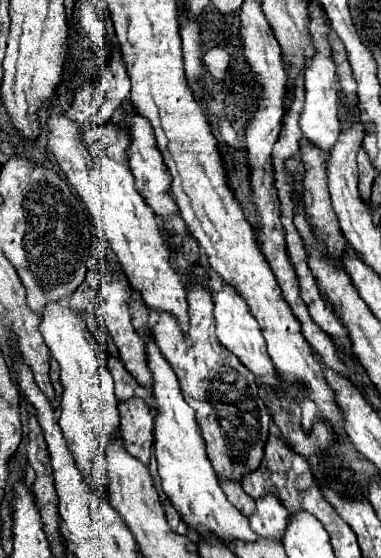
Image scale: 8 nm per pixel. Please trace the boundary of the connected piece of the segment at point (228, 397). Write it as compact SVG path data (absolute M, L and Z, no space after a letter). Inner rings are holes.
M200 283L188 287L188 303L188 337L182 335L176 319L170 313L158 313L158 319L152 327L152 335L160 353L166 357L180 381L184 401L196 411L196 421L202 429L208 447L208 459L212 461L218 479L230 477L242 483L246 471L256 471L262 463L264 445L270 429L268 407L264 401L260 401L254 375L218 343L214 335L214 303L208 287L200 287Z

